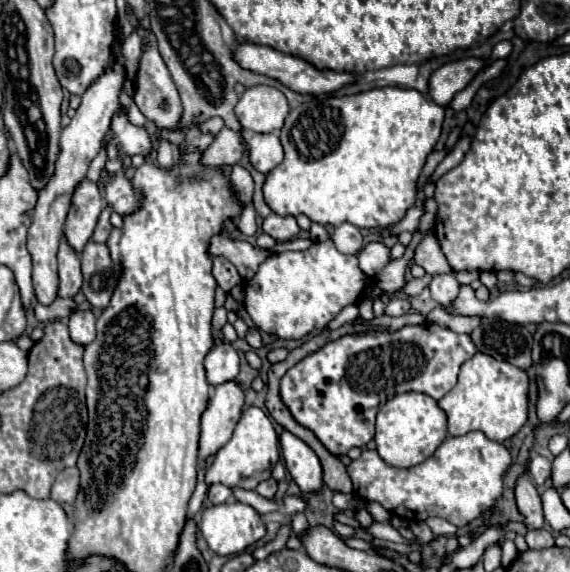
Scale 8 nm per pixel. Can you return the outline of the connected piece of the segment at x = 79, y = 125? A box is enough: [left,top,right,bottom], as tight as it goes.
[27,60,123,304]

